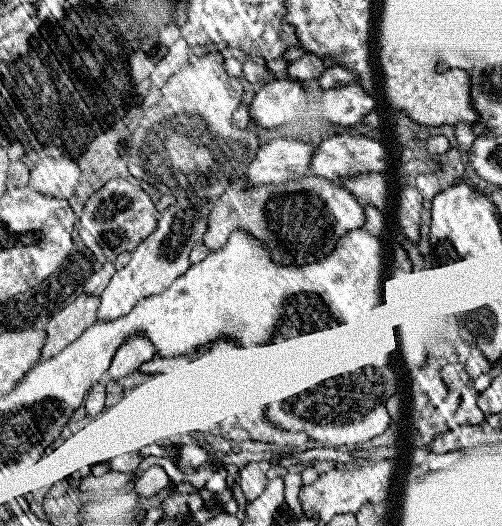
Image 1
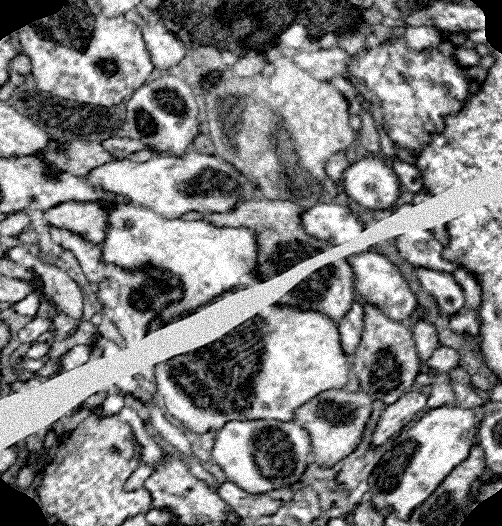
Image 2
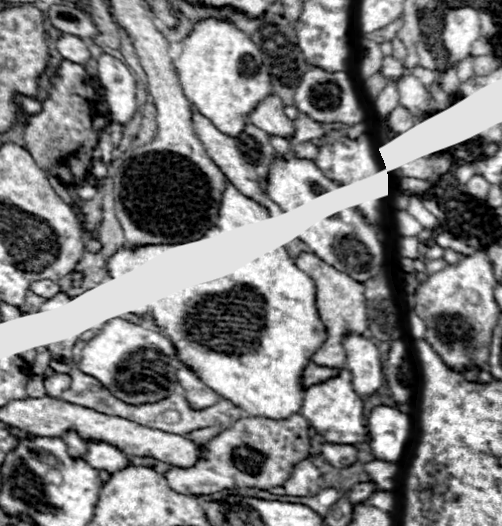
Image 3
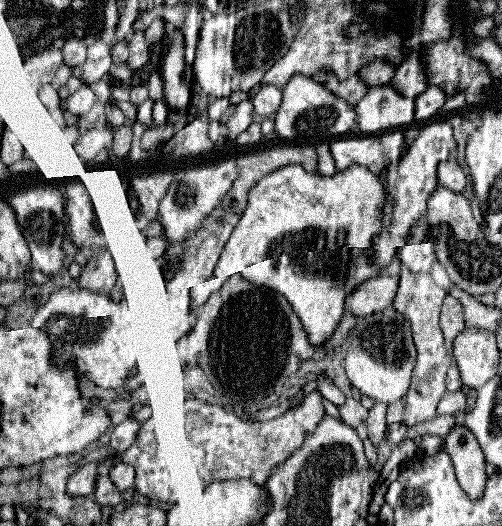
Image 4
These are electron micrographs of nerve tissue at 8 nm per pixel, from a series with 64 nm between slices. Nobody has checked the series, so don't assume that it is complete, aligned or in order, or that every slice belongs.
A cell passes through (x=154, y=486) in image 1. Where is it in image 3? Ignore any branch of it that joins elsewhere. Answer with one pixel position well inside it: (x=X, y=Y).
(x=70, y=47)

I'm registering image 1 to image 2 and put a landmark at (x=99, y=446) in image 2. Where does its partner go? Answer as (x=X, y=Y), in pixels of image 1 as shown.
(x=313, y=517)

